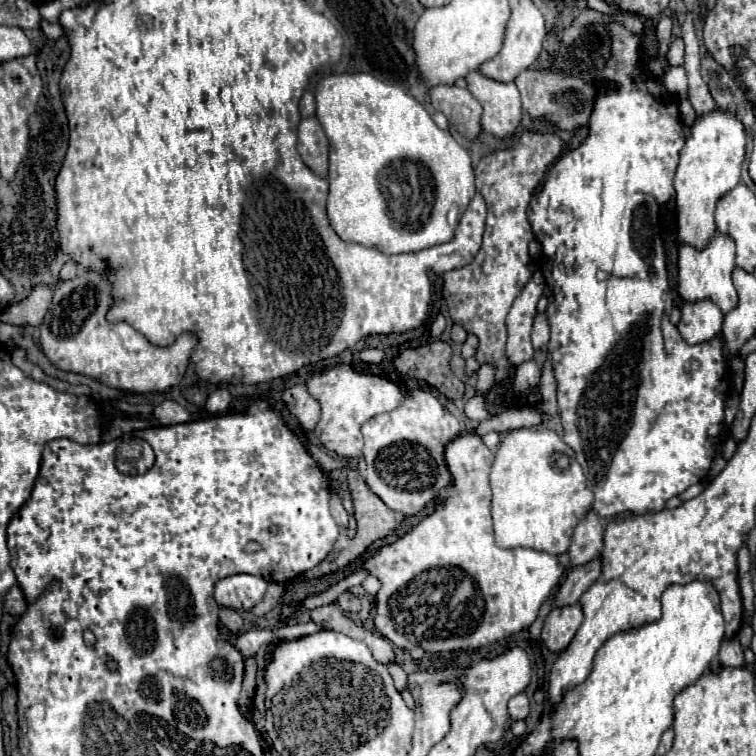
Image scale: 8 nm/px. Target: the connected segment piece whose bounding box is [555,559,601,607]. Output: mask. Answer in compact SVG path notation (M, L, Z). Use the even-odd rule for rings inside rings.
M595 559L583 567L571 569L555 595L555 607L575 605L579 597L597 581L599 575L601 575L601 559Z

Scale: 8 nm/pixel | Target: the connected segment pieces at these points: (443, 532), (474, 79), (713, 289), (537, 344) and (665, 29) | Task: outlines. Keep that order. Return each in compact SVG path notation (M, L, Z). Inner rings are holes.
M465 433L455 441L449 441L445 459L453 475L453 485L447 487L445 503L403 537L391 545L379 547L363 561L363 569L381 581L381 589L375 595L375 629L401 649L413 649L415 645L421 645L429 653L445 653L477 649L491 645L497 639L509 637L535 621L539 607L563 575L563 569L555 555L527 547L499 549L495 545L489 487L493 453L487 449L481 435Z
M473 71L467 75L467 87L483 105L483 131L497 139L511 137L521 123L521 97L515 83L499 83Z
M715 235L713 241L707 245L707 249L697 251L689 245L679 247L679 295L685 301L715 301L719 309L723 309L723 315L735 309L739 303L737 291L731 281L731 273L735 269L735 243L727 235Z
M539 313L535 317L535 325L533 325L531 339L533 347L536 350L543 350L543 347L549 343L549 323L545 313Z
M661 17L657 23L657 41L659 41L659 57L667 59L667 51L669 51L669 39L671 39L671 19L669 17Z

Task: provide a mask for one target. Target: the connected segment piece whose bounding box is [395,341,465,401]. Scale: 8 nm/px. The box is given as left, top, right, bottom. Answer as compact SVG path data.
M445 341L423 345L417 349L407 349L395 359L395 367L415 379L429 383L439 389L447 399L461 399L465 385L451 373L449 367L451 347Z

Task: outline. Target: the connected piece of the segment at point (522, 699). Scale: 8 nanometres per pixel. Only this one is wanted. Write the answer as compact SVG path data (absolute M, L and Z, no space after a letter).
M519 693L515 695L511 701L509 701L509 715L511 719L525 719L529 713L529 699L525 693Z

